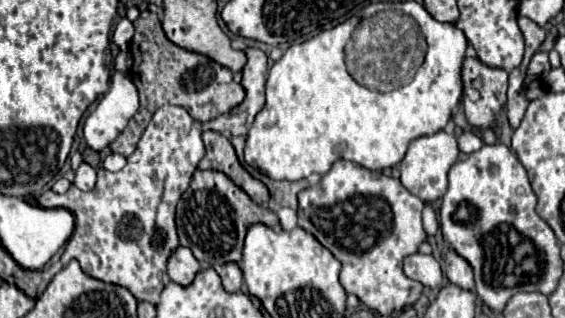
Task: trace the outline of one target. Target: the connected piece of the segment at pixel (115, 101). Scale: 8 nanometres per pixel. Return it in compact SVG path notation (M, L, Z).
M114 72L110 90L84 122L84 140L92 150L104 150L138 112L138 90L126 72Z

